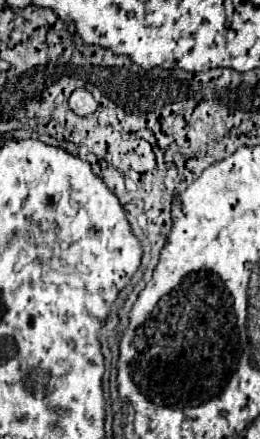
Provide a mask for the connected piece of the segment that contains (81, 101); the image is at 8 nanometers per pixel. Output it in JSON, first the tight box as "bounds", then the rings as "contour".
{"bounds":[69,90,97,116],"contour":[[[75,90],[69,98],[69,108],[79,116],[91,116],[97,110],[97,102],[87,90]]]}

